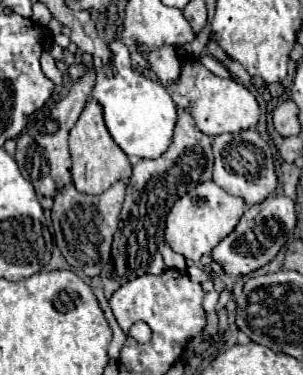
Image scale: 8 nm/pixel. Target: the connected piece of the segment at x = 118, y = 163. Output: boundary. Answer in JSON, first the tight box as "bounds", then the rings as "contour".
{"bounds":[70,100,132,194],"contour":[[[90,100],[86,104],[80,120],[70,130],[70,154],[74,160],[72,182],[80,192],[86,192],[86,194],[102,194],[114,182],[128,182],[132,174],[132,164],[128,156],[122,152],[122,148],[114,142],[108,128],[104,126],[104,116],[96,100]]]}

